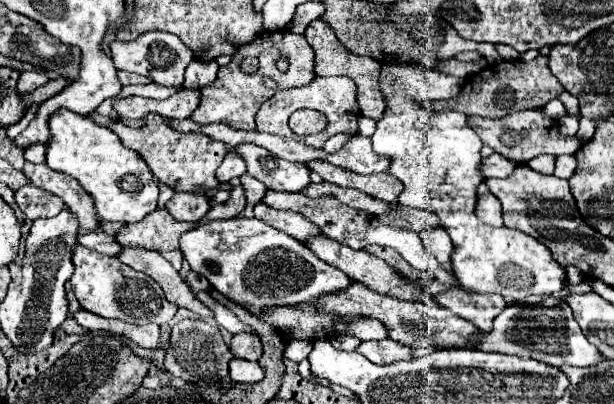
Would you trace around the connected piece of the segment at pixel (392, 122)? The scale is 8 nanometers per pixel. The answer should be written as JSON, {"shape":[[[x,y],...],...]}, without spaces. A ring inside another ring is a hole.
{"shape":[[[386,65],[384,73],[386,81],[380,81],[380,87],[388,105],[384,117],[376,123],[372,147],[376,153],[392,157],[390,173],[404,183],[398,203],[440,217],[440,225],[456,245],[456,253],[452,255],[454,277],[476,293],[498,293],[506,301],[522,301],[528,295],[558,295],[566,283],[566,271],[542,241],[516,229],[488,227],[474,215],[474,195],[482,181],[482,141],[468,127],[466,115],[450,109],[434,113],[416,103],[454,98],[465,79],[398,65]],[[434,89],[438,89],[436,97]]]}

